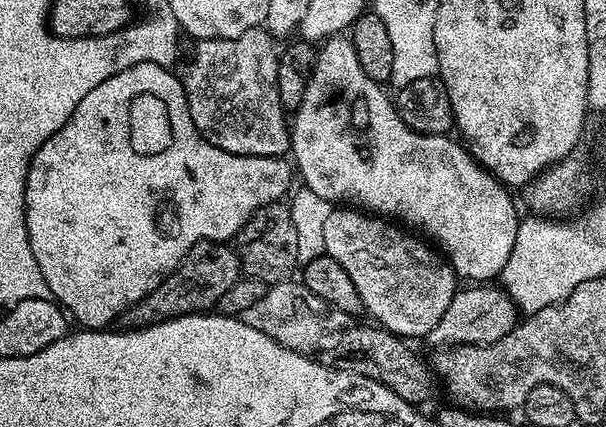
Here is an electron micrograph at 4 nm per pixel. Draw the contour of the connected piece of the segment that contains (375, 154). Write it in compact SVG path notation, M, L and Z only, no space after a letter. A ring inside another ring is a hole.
M347 36L330 37L319 46L316 55L316 66L312 69L312 76L308 78L306 95L302 99L300 106L294 110L294 116L290 121L290 157L294 162L294 169L298 174L299 180L301 177L304 180L301 182L310 191L314 191L314 195L322 195L322 199L333 203L347 203L349 206L359 207L361 210L373 215L379 215L385 219L395 219L405 226L413 225L413 227L408 227L411 227L413 230L421 229L421 231L416 230L421 234L429 233L429 235L424 235L431 238L433 242L440 241L440 245L438 244L439 252L443 254L448 264L455 270L457 278L464 280L465 277L468 280L465 282L468 283L495 282L499 278L501 271L506 267L506 259L510 259L510 251L514 251L514 239L518 239L518 227L522 220L522 213L516 210L516 201L512 198L513 190L509 186L502 184L488 169L483 169L455 136L443 133L438 135L415 133L400 118L400 112L396 110L393 98L389 94L387 97L380 89L383 89L381 82L370 79L370 75L366 75L366 71L362 71L362 63L358 63L358 55Z

